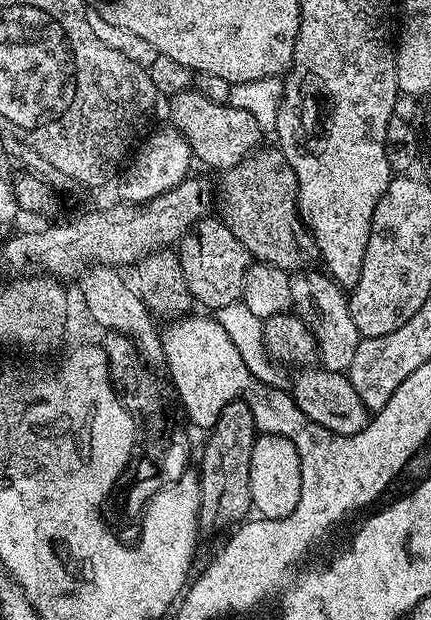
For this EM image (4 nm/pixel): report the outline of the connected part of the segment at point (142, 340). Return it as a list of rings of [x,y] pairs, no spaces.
[[[97,267],[91,276],[82,279],[84,286],[84,299],[82,307],[87,318],[97,323],[100,327],[105,327],[108,331],[117,331],[120,335],[132,339],[134,346],[140,350],[140,355],[148,363],[164,363],[164,340],[161,328],[155,327],[154,316],[148,310],[140,297],[132,292],[131,286],[123,279],[123,274],[110,268]]]

